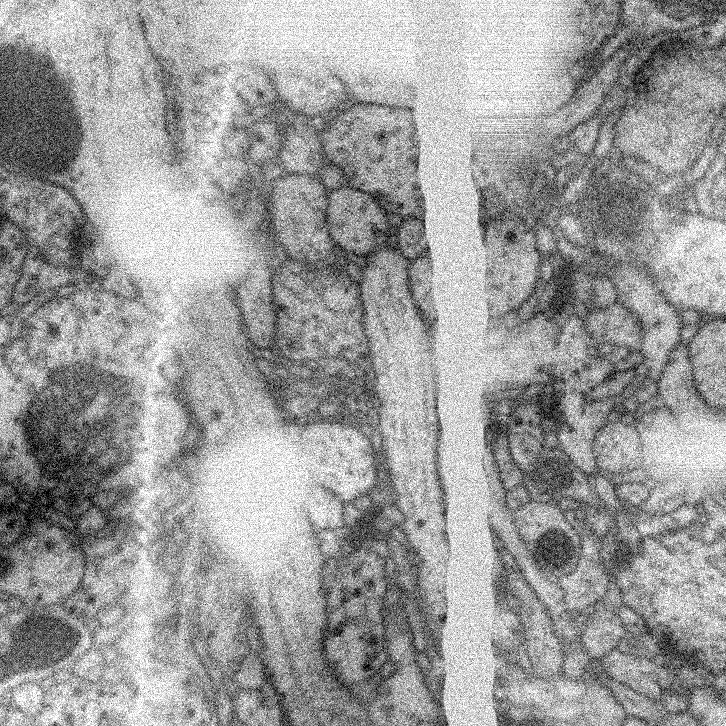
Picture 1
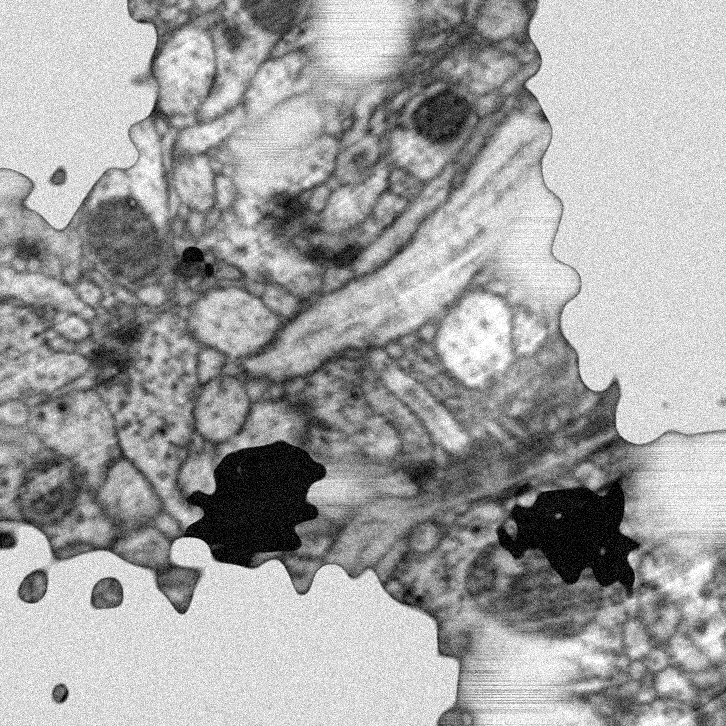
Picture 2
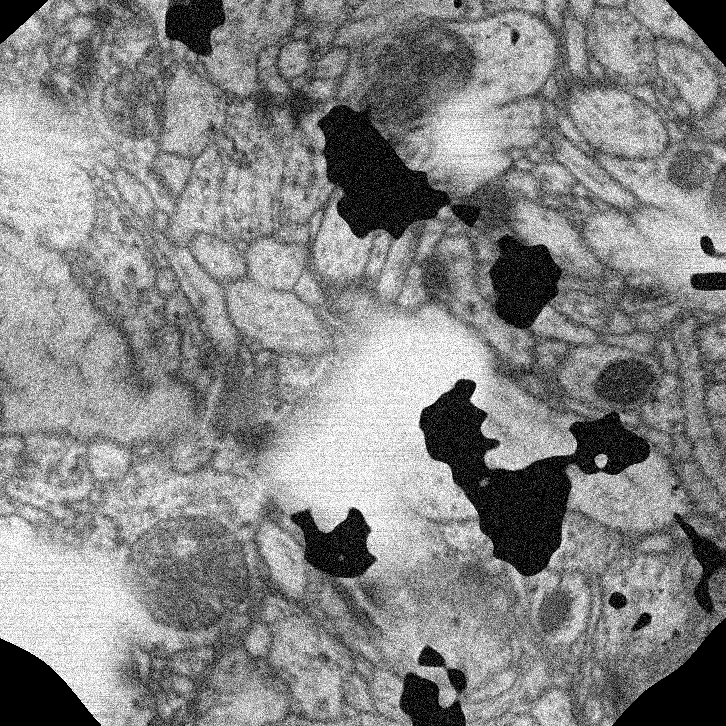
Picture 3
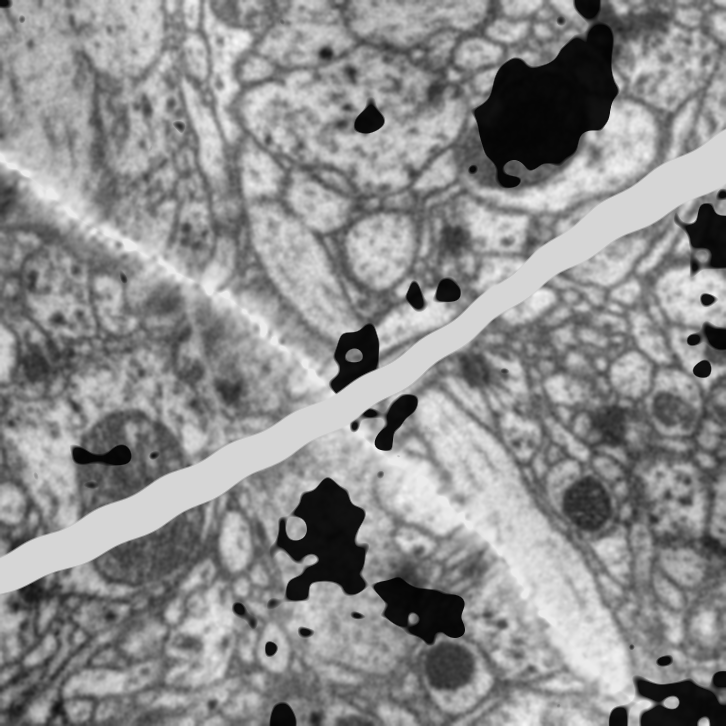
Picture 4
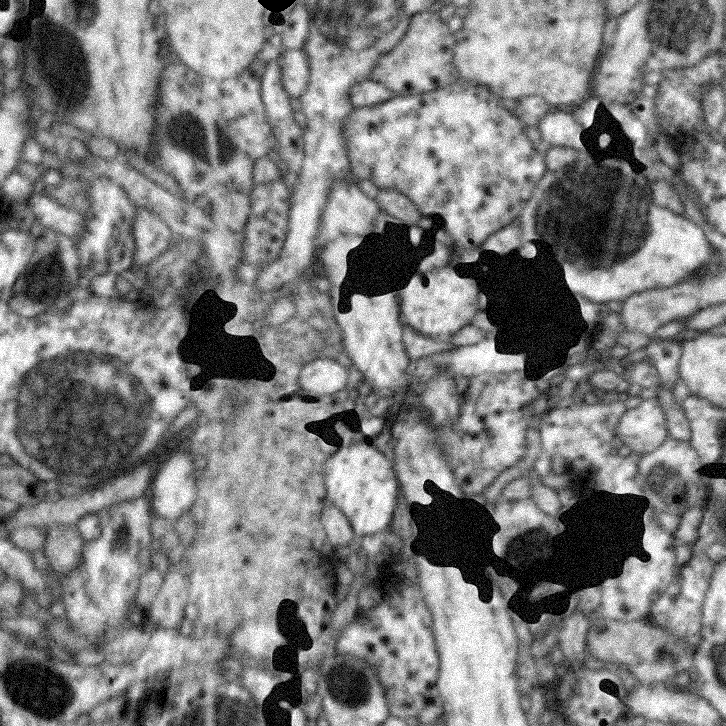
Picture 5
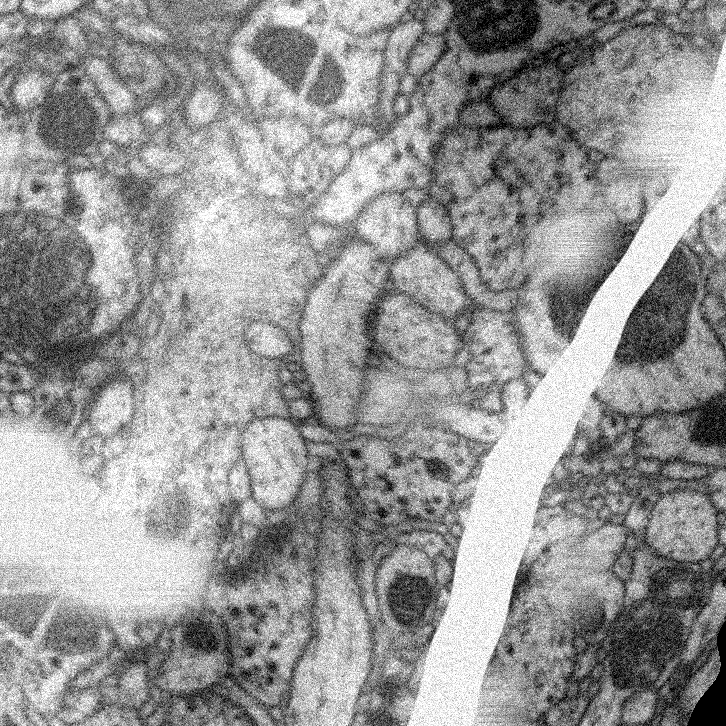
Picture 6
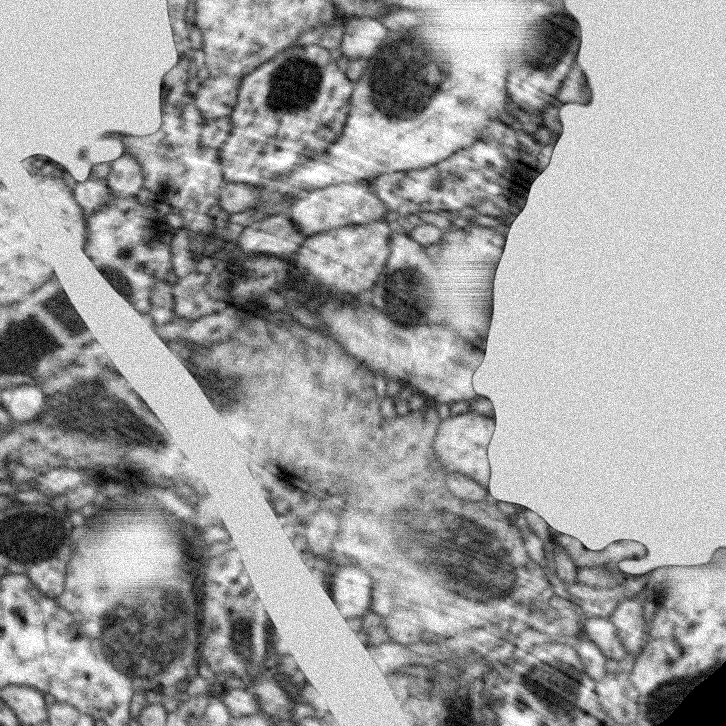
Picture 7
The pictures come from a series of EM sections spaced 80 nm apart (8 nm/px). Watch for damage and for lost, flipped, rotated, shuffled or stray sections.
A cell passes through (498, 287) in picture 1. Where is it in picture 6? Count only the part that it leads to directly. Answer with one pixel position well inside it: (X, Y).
(409, 337)

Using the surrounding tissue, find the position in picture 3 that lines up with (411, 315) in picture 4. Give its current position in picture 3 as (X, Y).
(385, 280)

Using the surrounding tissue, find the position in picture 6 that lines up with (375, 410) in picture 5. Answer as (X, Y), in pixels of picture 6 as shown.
(309, 396)

